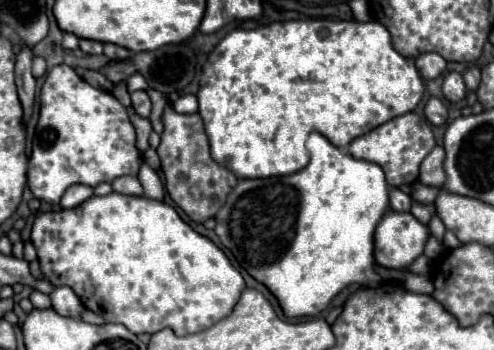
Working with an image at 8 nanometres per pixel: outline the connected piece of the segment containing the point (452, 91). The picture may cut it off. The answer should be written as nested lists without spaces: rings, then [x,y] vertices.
[[[449,72],[445,76],[445,82],[443,82],[443,96],[449,100],[449,102],[459,102],[465,98],[465,82],[463,82],[463,76],[459,72]]]

